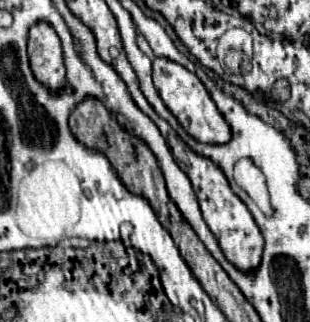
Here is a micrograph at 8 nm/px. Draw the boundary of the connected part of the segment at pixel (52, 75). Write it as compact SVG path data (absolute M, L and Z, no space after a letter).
M39 21L29 31L27 47L33 75L53 91L61 89L65 85L65 65L61 41L55 29L49 23Z

